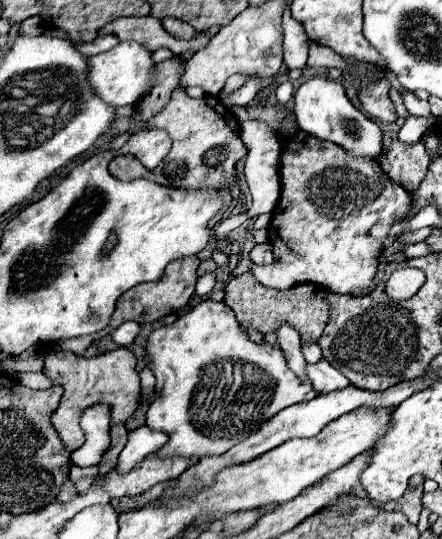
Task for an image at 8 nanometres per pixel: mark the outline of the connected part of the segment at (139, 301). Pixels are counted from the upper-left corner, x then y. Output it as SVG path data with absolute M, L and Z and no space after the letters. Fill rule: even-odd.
M186 257L186 259L178 259L178 261L172 261L162 279L156 281L156 283L140 283L136 287L132 287L130 291L126 291L118 303L116 303L116 311L108 323L108 327L100 333L94 333L94 335L86 335L86 337L76 337L76 339L66 339L66 341L60 341L54 345L54 349L62 349L62 351L72 351L74 355L84 355L84 351L92 345L92 341L116 331L124 321L136 321L136 323L154 323L158 321L160 317L164 315L170 315L182 307L186 307L186 303L190 301L190 297L194 295L194 287L196 287L196 279L198 279L198 265L200 265L200 259L198 257Z

